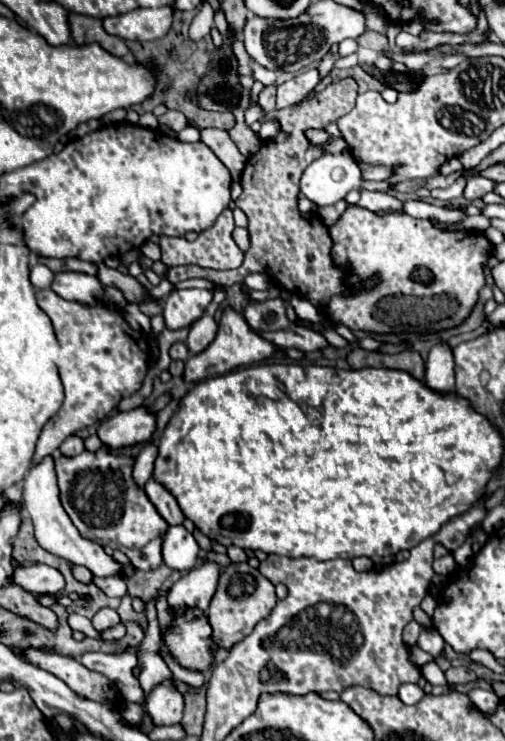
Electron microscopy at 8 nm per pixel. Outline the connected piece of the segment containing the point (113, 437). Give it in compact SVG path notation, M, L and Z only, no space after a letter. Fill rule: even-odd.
M144 407L116 413L114 417L98 425L96 435L104 447L124 447L132 443L142 443L152 437L156 429L156 415L148 413Z

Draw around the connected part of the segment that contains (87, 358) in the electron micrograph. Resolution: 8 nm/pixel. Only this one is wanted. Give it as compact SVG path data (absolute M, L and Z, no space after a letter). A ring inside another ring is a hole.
M52 289L36 291L36 299L38 307L50 317L54 325L60 345L58 373L66 397L60 411L44 425L32 463L52 455L68 435L74 435L80 429L106 419L118 407L122 397L130 397L142 387L148 371L148 343L140 333L130 329L122 317L122 311L116 307L92 307L80 305L78 301L64 301Z

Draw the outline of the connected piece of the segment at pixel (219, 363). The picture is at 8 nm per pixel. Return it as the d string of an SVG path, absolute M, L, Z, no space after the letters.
M226 307L224 313L222 313L222 319L218 323L216 339L202 353L196 353L196 355L188 357L184 379L192 381L192 383L204 381L206 377L216 377L216 375L222 375L222 373L230 373L236 367L264 361L278 351L284 351L284 349L276 347L274 343L268 343L264 337L260 337L256 331L252 331L252 327L248 325L248 321L244 319L242 313L234 311L232 307Z

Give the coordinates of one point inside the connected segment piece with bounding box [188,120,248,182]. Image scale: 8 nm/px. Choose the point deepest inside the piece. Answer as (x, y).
(218, 140)

